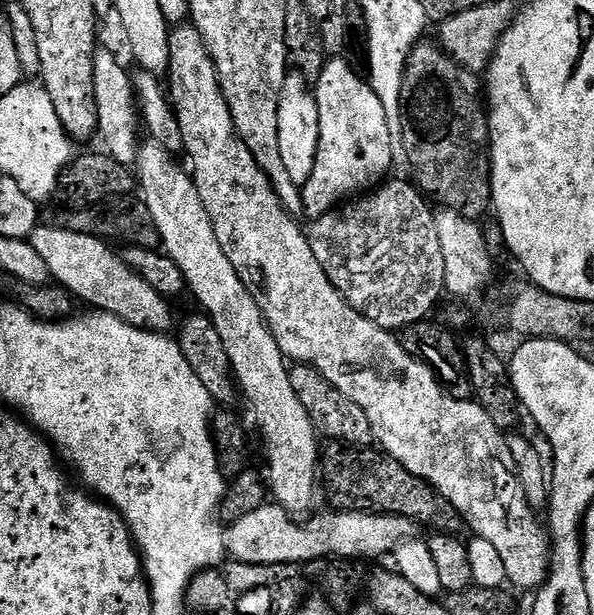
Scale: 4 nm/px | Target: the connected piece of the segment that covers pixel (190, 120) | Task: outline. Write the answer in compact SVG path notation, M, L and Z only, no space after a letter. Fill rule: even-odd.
M177 24L169 31L167 93L173 111L177 113L179 128L183 132L184 153L186 155L189 154L190 164L188 163L188 165L191 167L191 177L199 192L199 200L203 204L203 208L207 208L207 216L211 216L211 224L215 228L215 240L219 240L219 248L223 248L223 252L227 252L227 260L231 260L231 268L235 268L239 280L243 280L243 284L249 289L251 296L259 304L259 308L265 317L265 323L269 325L269 331L275 336L275 344L279 344L281 353L285 355L290 363L316 368L336 390L343 392L343 396L355 400L355 404L359 404L359 408L363 408L363 412L367 412L367 420L373 430L376 445L384 453L389 454L395 460L399 460L399 464L403 464L403 468L407 468L407 472L411 472L415 476L430 482L460 512L464 525L468 529L470 526L473 529L472 533L476 537L483 540L491 540L491 544L498 550L499 556L503 560L503 568L507 568L507 579L510 583L514 582L519 589L530 590L530 592L544 586L545 579L549 577L551 539L546 527L543 525L542 519L541 522L537 519L540 517L529 507L525 494L517 483L517 475L511 460L511 448L506 435L499 428L495 428L495 424L491 424L491 416L487 416L487 412L483 412L483 408L477 405L476 401L468 400L469 402L464 402L461 398L452 398L448 394L450 391L442 385L437 375L425 363L415 360L407 353L401 347L400 341L390 331L384 330L383 327L371 320L367 320L355 308L351 308L351 304L347 304L344 296L334 288L327 276L327 272L323 272L323 264L319 264L319 260L315 260L315 252L311 252L308 233L303 229L303 226L301 230L300 224L297 223L300 221L286 210L285 205L279 200L275 188L269 183L269 178L263 172L263 168L259 168L255 156L251 156L247 144L243 144L243 140L238 136L233 117L231 116L231 108L227 108L227 100L221 91L217 69L207 52L207 44L203 44L203 36L199 36L196 26L192 24Z

